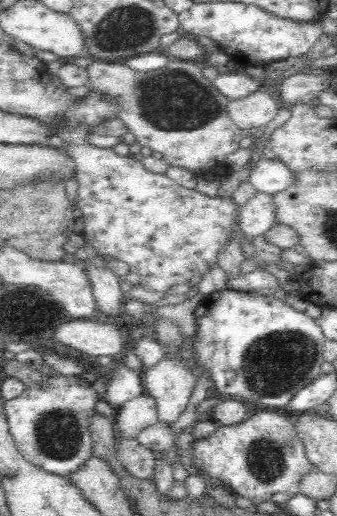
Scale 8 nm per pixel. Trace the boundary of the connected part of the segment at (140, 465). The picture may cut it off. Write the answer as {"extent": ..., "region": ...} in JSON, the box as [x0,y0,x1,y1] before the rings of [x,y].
{"extent":[116,439,155,479],"region":[[[118,439],[116,457],[135,478],[148,479],[153,474],[155,456],[151,449],[141,446],[137,439]]]}

